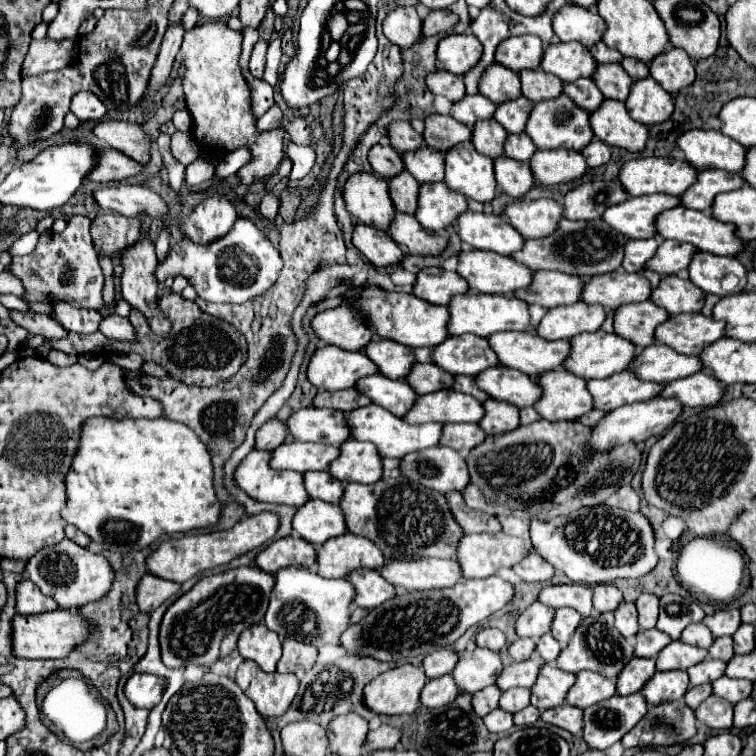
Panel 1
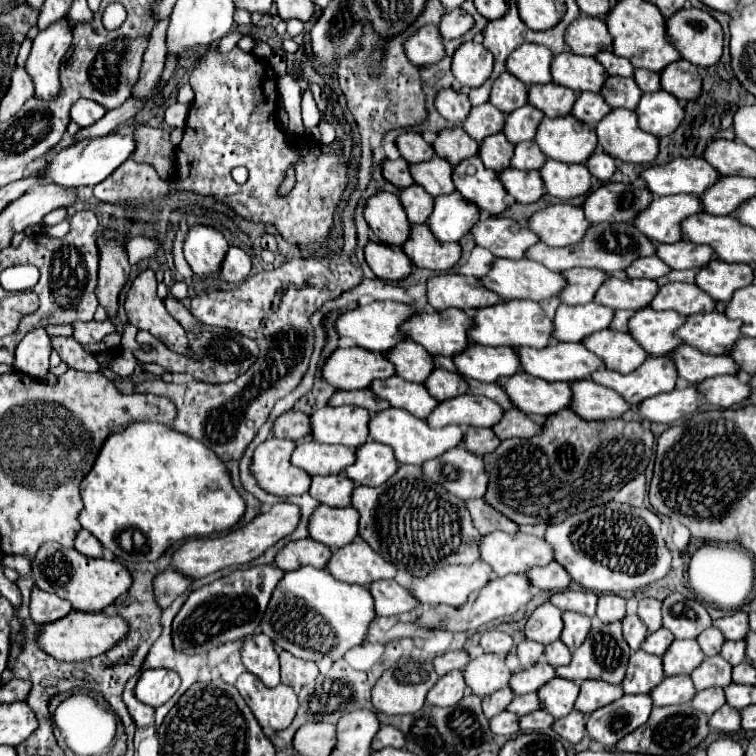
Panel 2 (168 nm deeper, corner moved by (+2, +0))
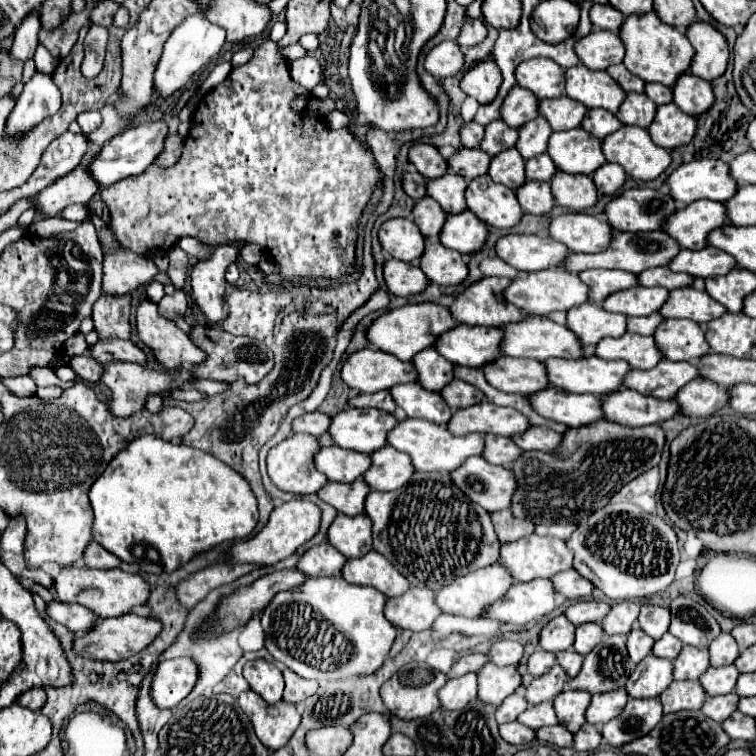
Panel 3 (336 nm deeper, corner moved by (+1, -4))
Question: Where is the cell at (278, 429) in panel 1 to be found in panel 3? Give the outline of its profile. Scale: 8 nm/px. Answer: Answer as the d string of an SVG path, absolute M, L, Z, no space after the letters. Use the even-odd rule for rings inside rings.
M308 412L292 422L292 432L320 438L328 430L328 426L330 426L330 416L324 416L322 412Z

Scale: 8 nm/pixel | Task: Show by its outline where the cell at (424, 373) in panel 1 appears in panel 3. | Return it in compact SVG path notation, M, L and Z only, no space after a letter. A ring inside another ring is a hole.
M456 378L446 388L442 388L440 394L446 400L446 404L450 404L450 408L454 408L454 410L472 406L472 404L478 404L484 400L484 394L476 386L464 382L464 380L456 380Z

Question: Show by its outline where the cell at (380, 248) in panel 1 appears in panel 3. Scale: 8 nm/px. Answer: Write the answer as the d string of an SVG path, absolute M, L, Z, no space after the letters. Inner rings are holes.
M388 258L384 262L384 280L386 280L388 290L396 296L418 294L428 284L428 280L426 280L426 276L418 264L400 262L394 258Z

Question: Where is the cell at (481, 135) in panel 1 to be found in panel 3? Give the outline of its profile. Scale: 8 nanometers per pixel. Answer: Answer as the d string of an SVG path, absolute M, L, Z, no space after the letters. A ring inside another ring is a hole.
M516 148L502 150L498 156L492 158L488 174L494 182L506 184L510 190L516 190L526 180L526 176L524 176L524 158L520 156L520 152Z

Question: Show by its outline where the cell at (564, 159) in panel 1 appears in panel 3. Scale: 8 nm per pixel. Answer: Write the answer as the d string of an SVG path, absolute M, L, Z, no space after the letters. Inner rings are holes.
M562 170L554 174L552 184L552 196L556 202L572 212L582 212L596 204L598 190L594 188L594 182L590 176L570 176Z

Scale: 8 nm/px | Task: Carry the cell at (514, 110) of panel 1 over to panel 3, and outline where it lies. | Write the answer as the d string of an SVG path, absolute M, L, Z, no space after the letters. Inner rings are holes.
M536 116L534 120L526 122L522 128L518 128L518 142L516 142L518 152L526 160L536 156L536 154L546 152L550 132L552 132L552 128L544 116Z

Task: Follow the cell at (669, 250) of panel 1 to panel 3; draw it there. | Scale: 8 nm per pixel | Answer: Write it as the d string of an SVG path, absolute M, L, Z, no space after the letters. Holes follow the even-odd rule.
M706 246L698 252L680 250L678 256L674 256L674 260L670 260L668 264L672 272L686 272L690 276L700 276L700 278L728 274L734 266L736 266L734 258L712 246Z

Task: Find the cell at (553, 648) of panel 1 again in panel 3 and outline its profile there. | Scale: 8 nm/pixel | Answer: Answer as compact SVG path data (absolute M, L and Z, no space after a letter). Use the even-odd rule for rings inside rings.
M564 650L564 652L558 652L556 654L556 660L558 664L564 668L564 672L574 678L578 672L580 672L580 666L582 666L582 656L574 650Z

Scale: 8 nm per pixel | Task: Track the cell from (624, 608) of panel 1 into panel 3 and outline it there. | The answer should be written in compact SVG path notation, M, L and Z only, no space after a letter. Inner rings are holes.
M634 628L626 638L626 648L628 648L628 654L630 654L632 662L638 664L644 656L648 656L650 650L652 650L652 644L654 644L654 638L650 638L640 628Z

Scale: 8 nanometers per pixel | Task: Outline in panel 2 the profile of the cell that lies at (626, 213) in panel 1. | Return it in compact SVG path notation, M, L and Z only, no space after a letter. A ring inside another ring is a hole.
M661 196L633 224L651 240L673 244L683 240L681 222L699 212L703 212L699 196Z

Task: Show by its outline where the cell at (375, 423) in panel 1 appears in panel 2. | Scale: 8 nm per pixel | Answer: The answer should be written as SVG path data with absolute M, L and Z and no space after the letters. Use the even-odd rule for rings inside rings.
M389 408L383 412L377 412L373 420L369 422L369 434L375 442L387 444L395 450L395 456L401 464L417 464L421 466L427 460L439 458L443 452L461 446L465 430L461 426L449 426L449 428L429 428L425 420L417 420L405 410L399 408Z

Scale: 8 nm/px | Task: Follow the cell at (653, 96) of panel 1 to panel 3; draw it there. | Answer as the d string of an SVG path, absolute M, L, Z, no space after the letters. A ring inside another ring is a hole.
M674 102L656 108L654 124L648 128L654 144L672 150L676 146L688 144L696 132L696 118L682 112Z

